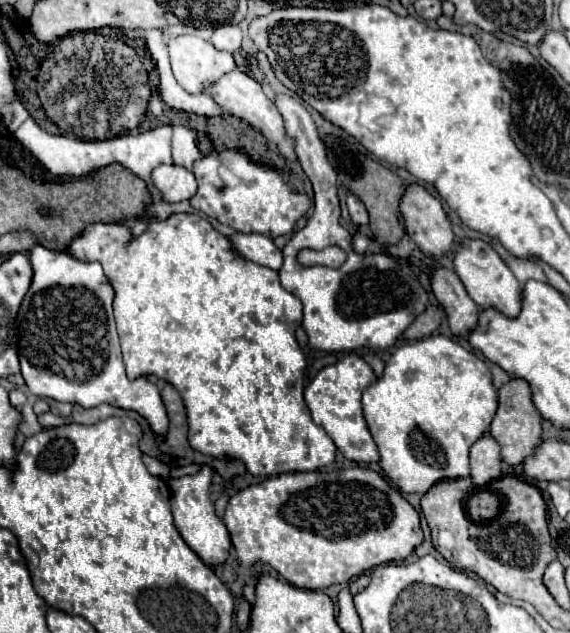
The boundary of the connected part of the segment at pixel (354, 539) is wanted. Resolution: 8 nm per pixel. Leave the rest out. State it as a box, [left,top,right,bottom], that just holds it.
[223,466,423,590]

